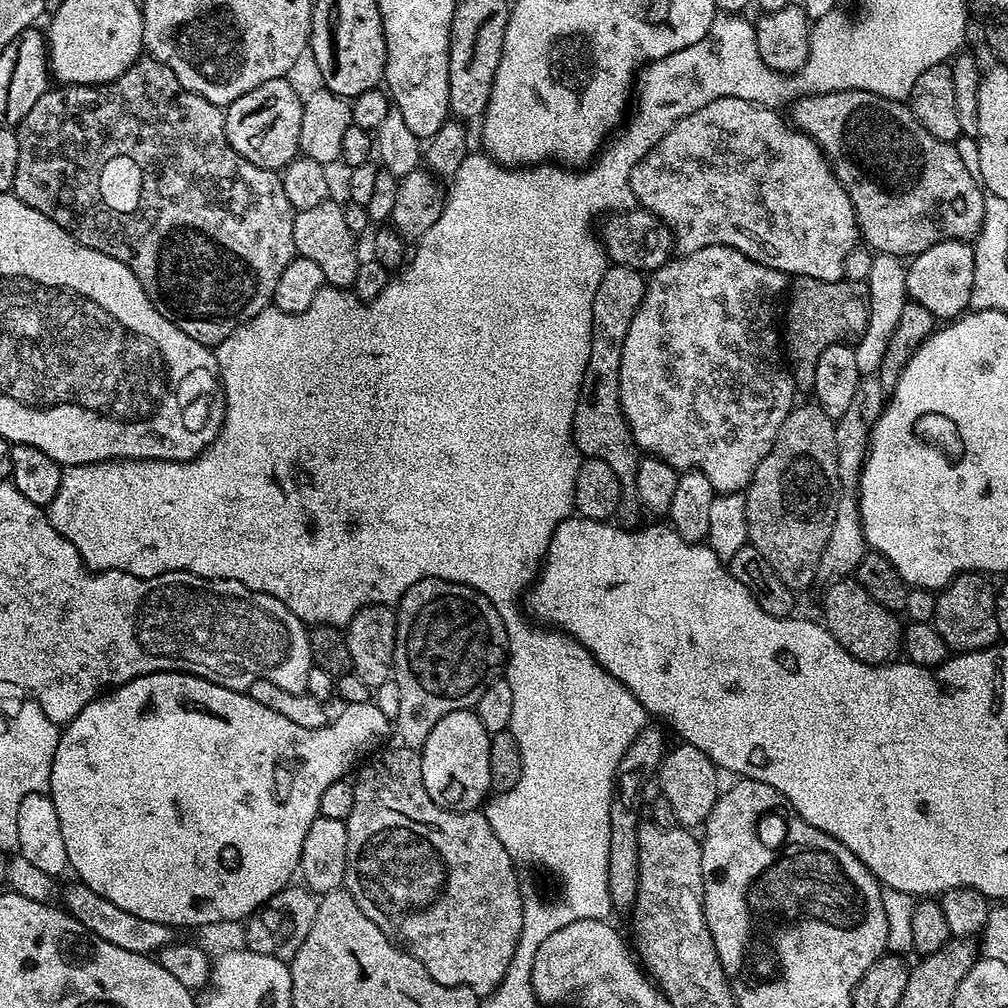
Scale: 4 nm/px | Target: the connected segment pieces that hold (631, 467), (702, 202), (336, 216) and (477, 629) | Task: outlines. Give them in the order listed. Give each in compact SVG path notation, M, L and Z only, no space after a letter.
M612 264L604 271L598 294L594 294L592 349L572 419L572 440L581 457L606 462L606 466L614 470L614 478L618 478L622 495L615 519L624 526L641 523L642 509L640 501L636 499L636 475L642 456L628 423L624 421L624 411L620 405L620 363L626 330L630 330L630 322L642 302L645 283L645 273L621 264Z
M718 98L702 106L702 110L694 110L694 114L686 114L686 118L674 122L672 129L641 158L638 166L634 166L628 183L630 193L639 207L645 212L652 212L668 228L677 253L687 254L694 250L702 250L706 246L725 244L746 254L746 258L757 260L759 264L770 266L792 278L805 276L818 278L822 282L845 279L844 259L851 254L852 247L860 240L860 227L856 225L854 206L844 192L842 182L838 182L838 178L832 173L824 151L817 146L816 141L811 140L805 132L793 128L791 123L785 117L783 120L780 115L777 109L766 108L763 104L755 104L746 98Z
M335 199L323 200L318 206L310 206L310 210L296 212L294 218L294 246L299 255L310 258L322 270L325 285L352 288L354 278L358 274L361 257L356 256L357 237L346 226L346 214L343 207L334 202Z
M426 578L414 582L406 594L402 594L394 608L396 614L396 649L392 666L398 686L398 714L394 732L400 735L399 743L405 748L423 748L430 730L446 718L446 714L463 708L475 709L478 698L486 686L501 679L508 663L508 635L498 610L478 590L449 580Z

